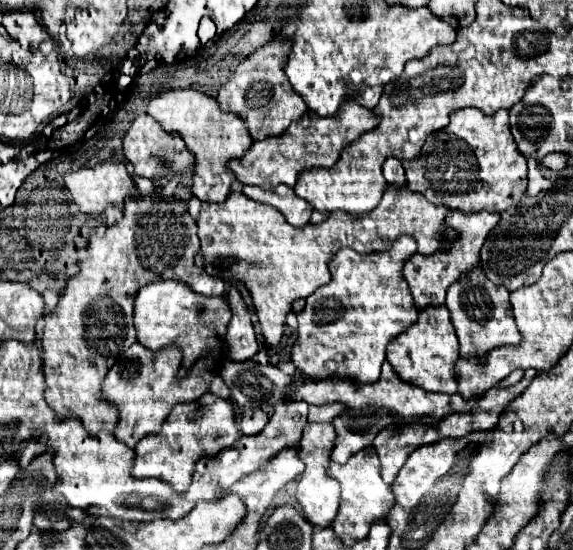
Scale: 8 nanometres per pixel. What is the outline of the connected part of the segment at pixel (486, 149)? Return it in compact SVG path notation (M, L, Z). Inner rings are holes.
M477 108L460 109L450 116L450 123L444 131L447 129L452 138L464 139L471 148L469 154L473 154L471 163L479 170L479 176L471 178L471 182L477 182L475 186L471 186L471 194L455 194L455 202L459 202L457 208L469 212L475 210L505 212L509 206L517 206L527 190L527 160L523 158L523 154L519 154L515 140L511 138L509 112L499 110L489 116Z

